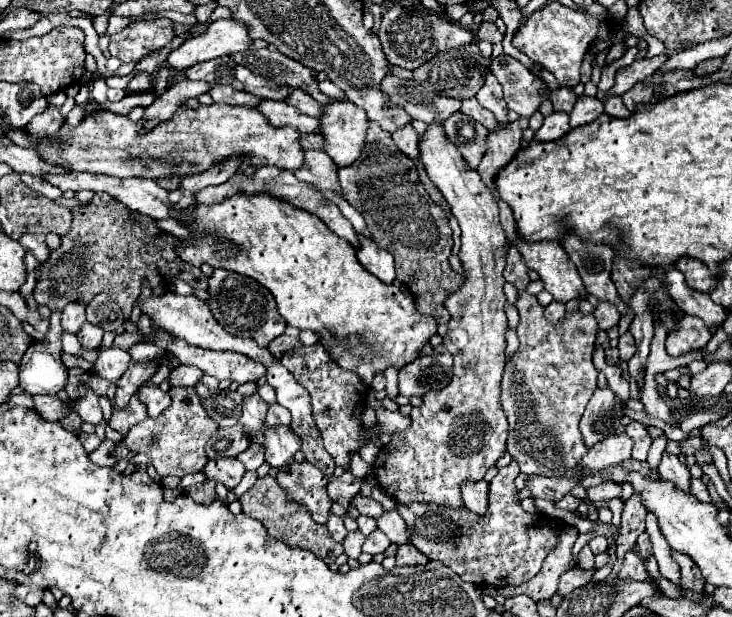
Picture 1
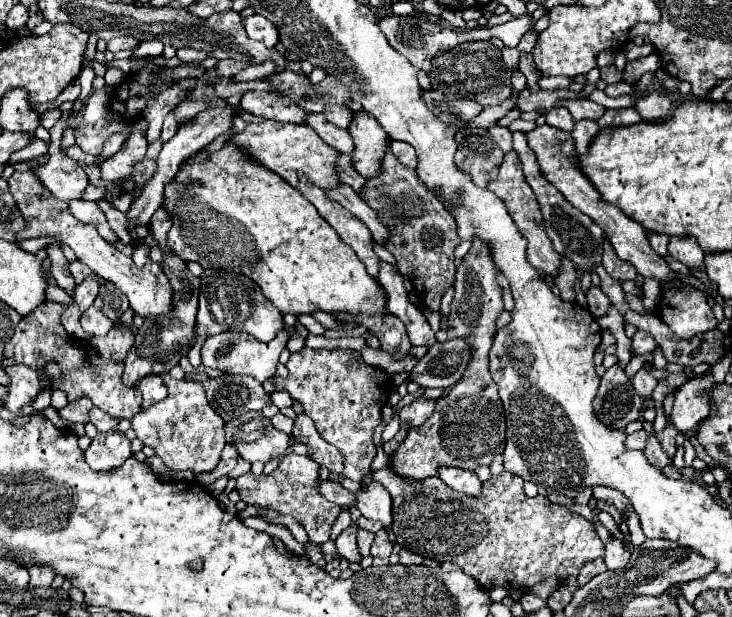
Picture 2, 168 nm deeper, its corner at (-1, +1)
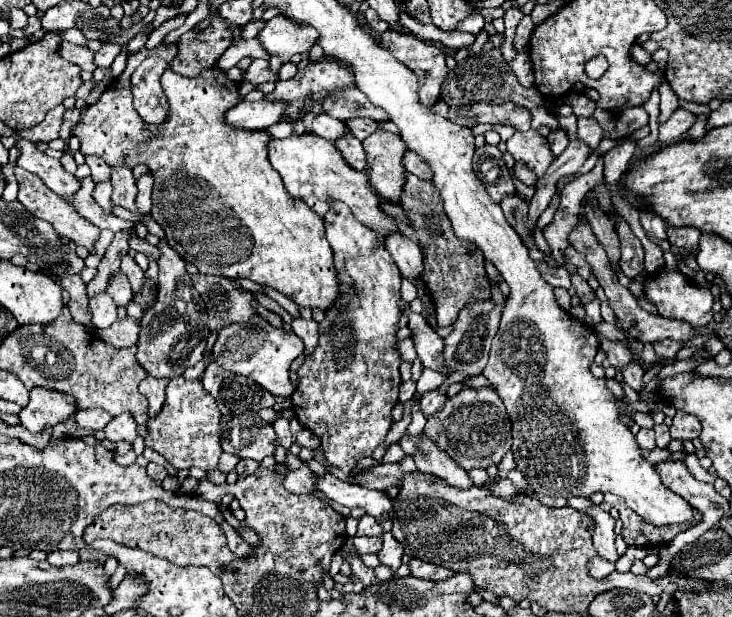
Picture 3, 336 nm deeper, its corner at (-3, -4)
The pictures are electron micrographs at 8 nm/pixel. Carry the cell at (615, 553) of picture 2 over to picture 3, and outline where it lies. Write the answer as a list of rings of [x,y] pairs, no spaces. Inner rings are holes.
[[[591,505],[583,513],[587,513],[591,517],[591,521],[595,521],[595,527],[593,527],[593,545],[595,545],[597,555],[605,557],[611,563],[615,563],[619,559],[619,555],[615,551],[615,533],[613,533],[615,519],[607,511],[603,511],[601,507],[597,507],[597,505]]]

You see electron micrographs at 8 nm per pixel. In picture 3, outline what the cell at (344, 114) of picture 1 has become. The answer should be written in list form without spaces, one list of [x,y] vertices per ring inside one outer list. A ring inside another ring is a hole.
[[[379,131],[367,137],[367,141],[363,141],[363,147],[367,151],[367,161],[371,161],[371,169],[367,169],[371,185],[389,203],[399,205],[407,179],[407,169],[403,165],[407,145],[399,135]]]

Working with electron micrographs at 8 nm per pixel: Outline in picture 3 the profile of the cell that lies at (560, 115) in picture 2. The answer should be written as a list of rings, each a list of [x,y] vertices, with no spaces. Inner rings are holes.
[[[559,129],[559,133],[549,133],[547,141],[549,141],[549,145],[551,145],[551,153],[553,153],[555,157],[559,157],[559,155],[565,151],[565,147],[569,145],[569,139],[567,139],[565,129]]]

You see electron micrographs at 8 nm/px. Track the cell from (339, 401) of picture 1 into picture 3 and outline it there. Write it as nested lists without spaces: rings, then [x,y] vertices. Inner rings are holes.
[[[331,205],[325,215],[327,241],[331,243],[335,255],[335,269],[339,277],[339,299],[325,311],[325,319],[319,323],[319,345],[311,357],[305,359],[299,375],[299,385],[291,395],[293,411],[299,423],[315,433],[321,443],[329,463],[337,465],[345,475],[353,471],[359,459],[371,457],[373,449],[379,447],[391,429],[391,409],[397,403],[401,375],[401,355],[397,351],[397,331],[401,319],[401,273],[385,247],[379,245],[375,233],[361,225],[347,205]]]

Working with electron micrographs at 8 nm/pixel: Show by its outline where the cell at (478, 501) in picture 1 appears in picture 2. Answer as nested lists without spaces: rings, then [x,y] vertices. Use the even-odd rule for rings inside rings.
[[[439,468],[439,478],[453,490],[467,494],[467,496],[477,496],[481,492],[481,480],[477,478],[475,472],[461,470],[461,468]]]

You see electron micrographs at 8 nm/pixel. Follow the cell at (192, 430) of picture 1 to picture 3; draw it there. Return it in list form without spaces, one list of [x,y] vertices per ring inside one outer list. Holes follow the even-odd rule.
[[[173,377],[167,385],[167,397],[163,403],[163,409],[157,417],[149,419],[149,435],[145,439],[145,445],[163,455],[175,469],[191,469],[191,467],[201,467],[201,469],[213,469],[221,457],[221,437],[219,437],[219,417],[221,417],[215,399],[203,389],[203,383],[199,379],[185,379],[185,377]],[[171,411],[181,411],[175,419]]]

